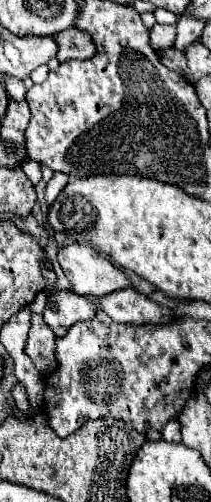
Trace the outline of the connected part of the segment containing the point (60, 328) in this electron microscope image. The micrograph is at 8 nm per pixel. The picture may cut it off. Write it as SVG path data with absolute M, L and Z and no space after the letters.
M55 290L47 294L43 318L57 336L63 336L75 322L93 318L95 310L95 302L81 298L79 294L73 294L71 290Z

